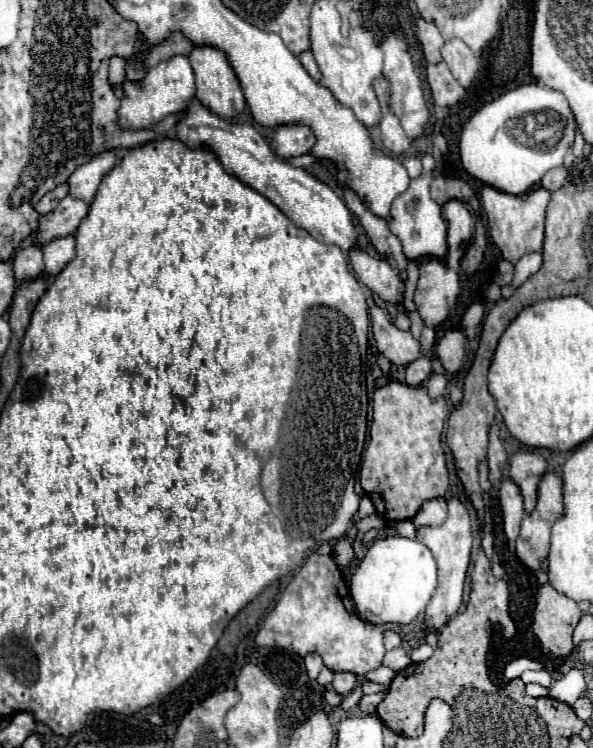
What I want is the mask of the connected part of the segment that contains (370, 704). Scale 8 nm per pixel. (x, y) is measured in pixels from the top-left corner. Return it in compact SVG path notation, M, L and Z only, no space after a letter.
M385 690L385 692L377 692L377 694L367 694L367 696L363 696L363 698L361 698L359 708L361 708L365 714L375 712L377 704L379 704L379 702L381 702L385 696L387 696L387 690Z

